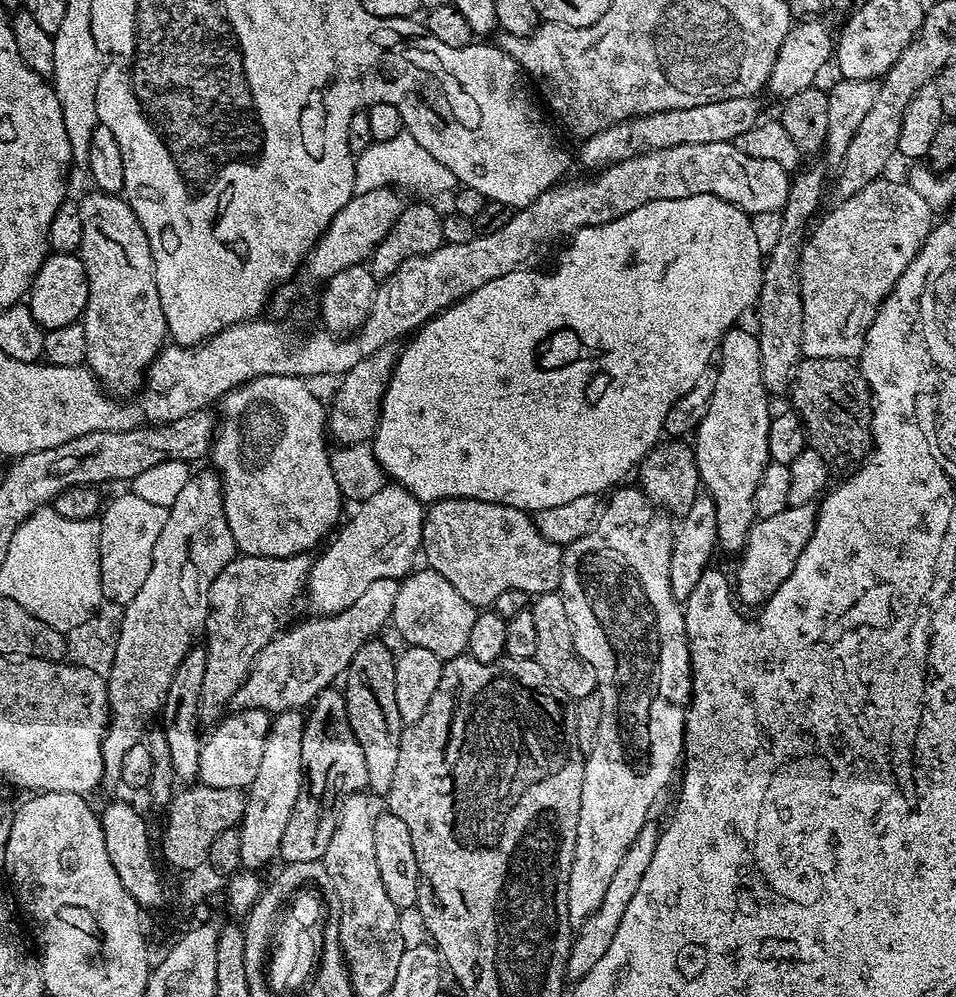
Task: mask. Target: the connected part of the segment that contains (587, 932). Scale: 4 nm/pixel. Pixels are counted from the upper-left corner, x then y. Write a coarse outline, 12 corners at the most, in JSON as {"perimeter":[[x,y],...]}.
{"perimeter":[[645,822],[598,910],[575,929],[569,981],[606,954],[650,867],[661,825]]}

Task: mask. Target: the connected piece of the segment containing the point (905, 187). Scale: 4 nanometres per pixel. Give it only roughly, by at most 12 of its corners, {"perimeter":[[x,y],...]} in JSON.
{"perimeter":[[881,178],[804,241],[802,352],[855,361],[934,214]]}

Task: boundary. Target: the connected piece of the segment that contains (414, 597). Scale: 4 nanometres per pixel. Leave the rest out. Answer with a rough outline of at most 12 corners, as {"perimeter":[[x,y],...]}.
{"perimeter":[[427,566],[400,580],[405,645],[461,655],[478,615]]}

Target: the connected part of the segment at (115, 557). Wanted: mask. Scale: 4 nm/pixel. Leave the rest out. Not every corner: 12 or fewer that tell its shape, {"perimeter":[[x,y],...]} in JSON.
{"perimeter":[[131,492],[99,517],[108,602],[127,606],[153,568],[168,508]]}

